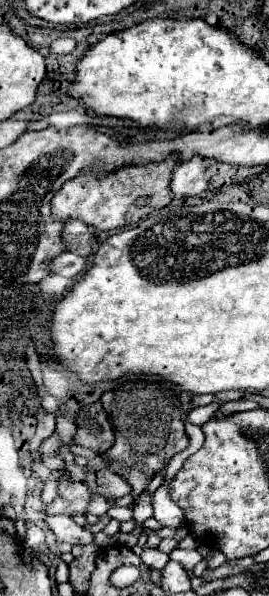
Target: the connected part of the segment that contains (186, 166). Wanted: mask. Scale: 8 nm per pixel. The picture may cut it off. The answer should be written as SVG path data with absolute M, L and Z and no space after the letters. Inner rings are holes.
M193 158L177 166L169 186L171 186L173 196L195 196L195 194L201 194L207 188L207 184L209 182L205 180L203 160Z

